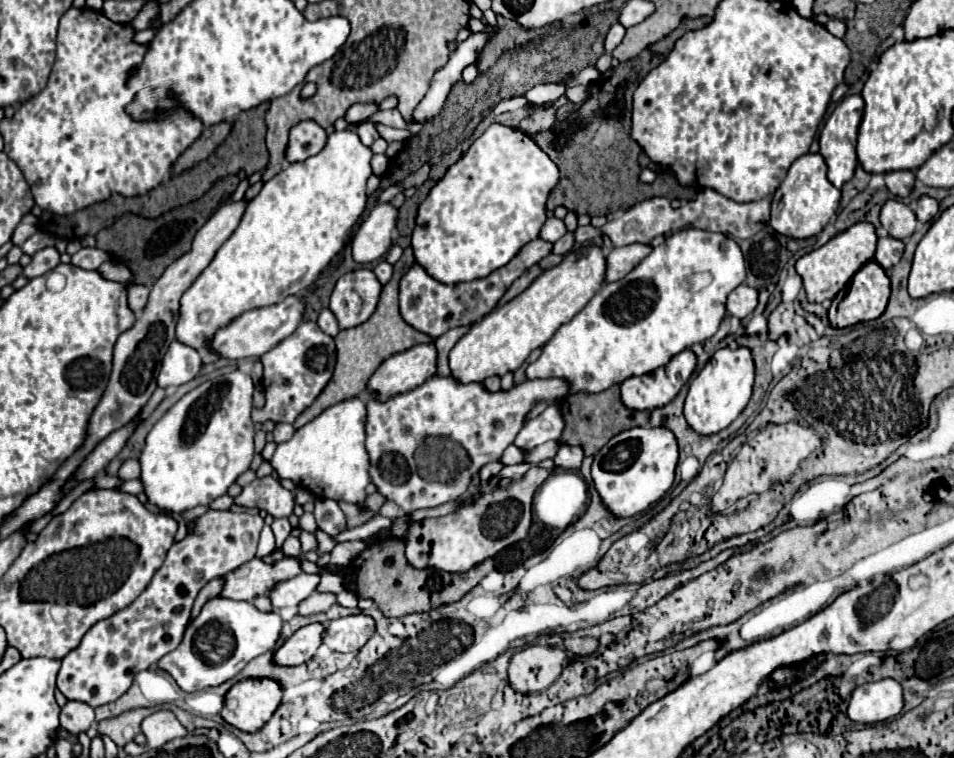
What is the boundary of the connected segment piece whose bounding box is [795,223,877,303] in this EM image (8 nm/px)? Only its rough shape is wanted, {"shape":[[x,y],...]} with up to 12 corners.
{"shape":[[855,223],[797,261],[807,299],[823,303],[873,259],[871,223]]}

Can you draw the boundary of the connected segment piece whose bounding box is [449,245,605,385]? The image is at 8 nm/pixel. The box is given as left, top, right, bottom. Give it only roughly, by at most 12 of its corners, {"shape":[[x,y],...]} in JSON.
{"shape":[[567,253],[449,351],[457,383],[517,371],[605,283]]}

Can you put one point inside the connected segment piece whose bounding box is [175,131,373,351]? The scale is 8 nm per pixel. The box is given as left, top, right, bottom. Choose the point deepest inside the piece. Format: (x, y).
(289, 233)

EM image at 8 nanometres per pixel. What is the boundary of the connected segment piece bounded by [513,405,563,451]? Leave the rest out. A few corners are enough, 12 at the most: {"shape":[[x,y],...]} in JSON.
{"shape":[[549,405],[523,425],[513,445],[531,451],[559,441],[561,411]]}

